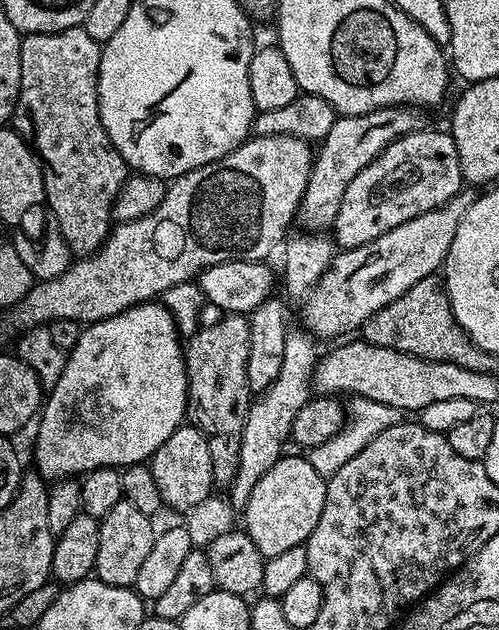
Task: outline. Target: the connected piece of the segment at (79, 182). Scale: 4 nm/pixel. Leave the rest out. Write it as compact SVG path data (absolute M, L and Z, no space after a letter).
M83 27L28 34L20 41L22 78L18 100L32 119L32 132L36 135L34 151L44 169L47 211L58 218L62 238L74 254L91 254L100 249L114 224L112 207L118 190L130 175L127 162L114 150L100 121L96 75L100 72L101 51L101 45L92 40Z

